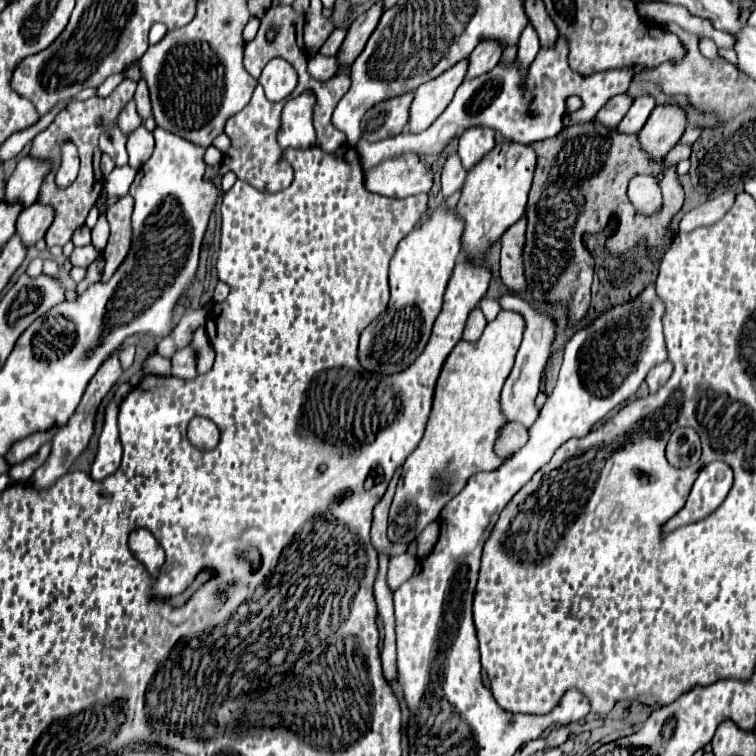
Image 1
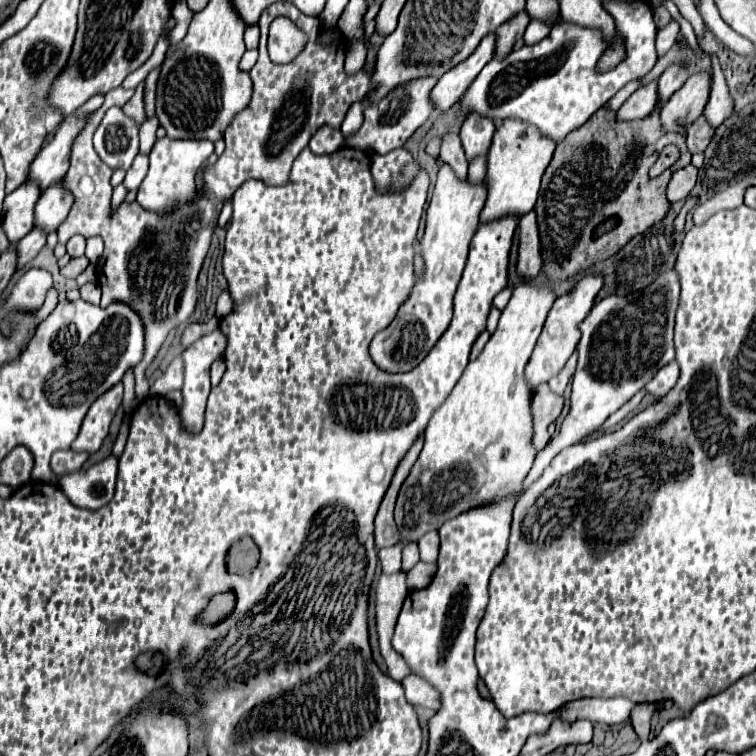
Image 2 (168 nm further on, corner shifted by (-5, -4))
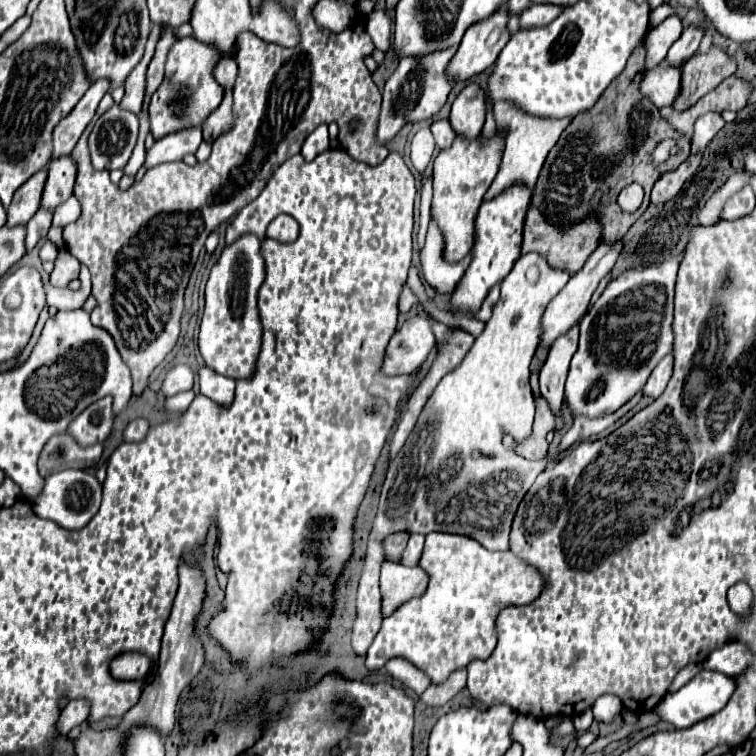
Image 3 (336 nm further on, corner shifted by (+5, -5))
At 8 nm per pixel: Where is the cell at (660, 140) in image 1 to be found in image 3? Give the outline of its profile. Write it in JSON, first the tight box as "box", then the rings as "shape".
{"box":[672,48,736,108],"shape":[[[710,48],[708,52],[694,54],[682,66],[682,86],[672,108],[690,108],[704,94],[714,90],[718,82],[730,78],[736,72],[736,62],[730,60],[720,48]]]}

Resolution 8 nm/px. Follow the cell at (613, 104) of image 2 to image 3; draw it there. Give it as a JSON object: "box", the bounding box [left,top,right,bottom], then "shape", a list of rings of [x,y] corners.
{"box":[644,14,682,70],"shape":[[[676,14],[668,16],[660,26],[652,28],[650,34],[646,36],[646,60],[644,66],[646,70],[652,70],[656,64],[660,64],[672,46],[672,42],[682,34],[682,22]]]}

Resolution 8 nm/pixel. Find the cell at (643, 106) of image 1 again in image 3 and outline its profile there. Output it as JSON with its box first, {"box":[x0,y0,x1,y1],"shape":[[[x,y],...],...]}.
{"box":[664,26,704,68],"shape":[[[696,26],[684,28],[682,36],[668,50],[664,62],[668,62],[670,66],[680,66],[682,68],[684,62],[688,62],[698,52],[698,44],[700,44],[702,36],[704,36],[702,28],[696,28]]]}

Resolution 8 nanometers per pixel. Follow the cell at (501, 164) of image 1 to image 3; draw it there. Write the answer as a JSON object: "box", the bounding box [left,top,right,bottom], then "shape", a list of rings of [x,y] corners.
{"box":[484,102,570,202],"shape":[[[496,102],[494,120],[496,120],[496,126],[500,130],[500,136],[504,138],[504,154],[502,154],[502,160],[500,160],[498,174],[496,174],[492,186],[488,188],[488,192],[484,194],[486,202],[492,200],[494,196],[502,194],[506,188],[510,188],[514,184],[522,184],[522,186],[532,188],[536,184],[536,178],[540,174],[540,168],[542,168],[548,152],[558,142],[564,128],[570,124],[570,118],[544,120],[544,118],[528,116],[528,114],[516,110],[512,104],[506,104],[506,102]]]}

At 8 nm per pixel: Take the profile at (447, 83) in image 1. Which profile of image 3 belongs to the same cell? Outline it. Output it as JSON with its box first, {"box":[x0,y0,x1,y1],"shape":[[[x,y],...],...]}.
{"box":[446,6,510,82],"shape":[[[502,6],[490,18],[470,26],[470,30],[466,30],[460,42],[458,52],[448,64],[446,76],[452,82],[458,82],[458,80],[468,80],[480,74],[482,70],[490,68],[496,62],[500,50],[510,40],[506,22],[508,22],[508,12],[506,6]]]}

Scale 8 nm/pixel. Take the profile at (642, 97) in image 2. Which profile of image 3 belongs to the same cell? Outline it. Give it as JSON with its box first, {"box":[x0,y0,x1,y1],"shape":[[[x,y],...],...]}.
{"box":[640,62,680,106],"shape":[[[664,62],[650,72],[644,72],[640,82],[642,96],[650,98],[654,106],[672,106],[680,90],[680,70],[666,66]]]}

